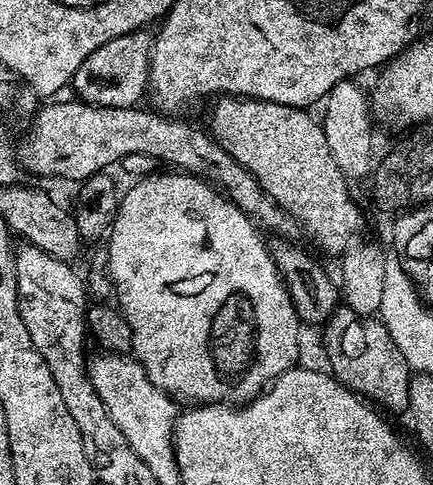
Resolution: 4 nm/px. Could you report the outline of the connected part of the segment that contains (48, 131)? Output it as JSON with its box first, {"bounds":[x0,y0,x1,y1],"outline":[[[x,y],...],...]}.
{"bounds":[16,101,296,237],"outline":[[[50,101],[50,103],[45,107],[45,105],[39,106],[36,114],[33,116],[32,121],[34,124],[30,127],[30,136],[27,137],[26,140],[23,141],[19,147],[16,147],[16,154],[18,156],[19,164],[23,168],[26,167],[31,171],[34,175],[59,175],[62,179],[75,179],[75,181],[81,181],[87,179],[88,177],[92,177],[93,175],[105,172],[107,169],[110,169],[110,166],[117,164],[122,158],[128,153],[144,153],[145,155],[149,155],[151,160],[158,161],[160,159],[164,163],[172,163],[179,172],[185,173],[187,175],[197,175],[199,177],[205,177],[207,180],[210,180],[213,184],[216,184],[219,188],[222,188],[225,191],[225,194],[229,196],[229,198],[234,200],[234,204],[242,210],[245,215],[250,216],[251,219],[254,220],[255,224],[267,227],[270,231],[278,231],[279,236],[286,237],[291,233],[290,230],[295,230],[296,224],[293,219],[290,218],[289,215],[286,214],[284,209],[280,209],[280,205],[276,205],[276,201],[272,201],[272,197],[268,192],[266,192],[263,187],[258,184],[256,181],[256,177],[252,172],[248,169],[244,169],[244,165],[240,165],[240,161],[236,161],[232,156],[228,153],[224,153],[224,149],[218,143],[215,143],[213,138],[205,130],[202,131],[198,127],[193,127],[190,123],[185,123],[184,120],[178,119],[182,117],[171,117],[166,113],[159,113],[157,110],[149,109],[150,111],[141,111],[141,106],[133,106],[128,108],[110,108],[110,107],[94,107],[92,104],[83,103],[81,101],[73,101],[74,103],[54,103],[58,101]]]}

